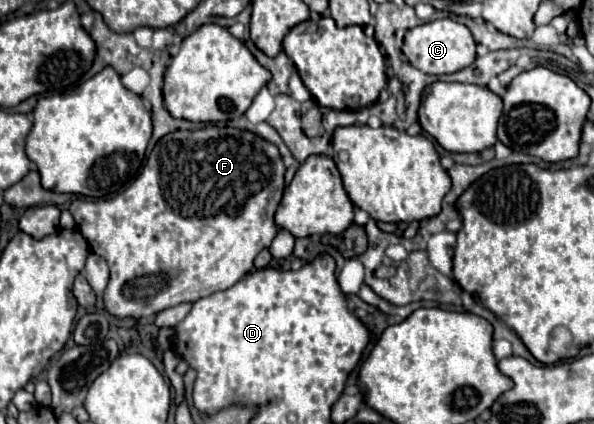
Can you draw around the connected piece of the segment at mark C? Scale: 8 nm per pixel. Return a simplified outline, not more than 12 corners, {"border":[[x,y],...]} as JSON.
{"border":[[436,19],[408,29],[402,53],[428,75],[474,63],[466,25]]}

